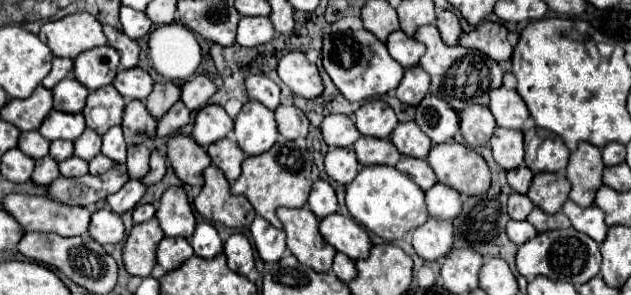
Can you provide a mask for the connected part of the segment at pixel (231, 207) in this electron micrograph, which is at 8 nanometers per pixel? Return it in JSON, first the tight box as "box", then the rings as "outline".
{"box":[194,166,256,228],"outline":[[[216,166],[204,170],[204,186],[194,198],[194,208],[206,220],[216,220],[230,228],[248,228],[256,216],[252,204],[244,196],[230,194],[230,184]]]}

